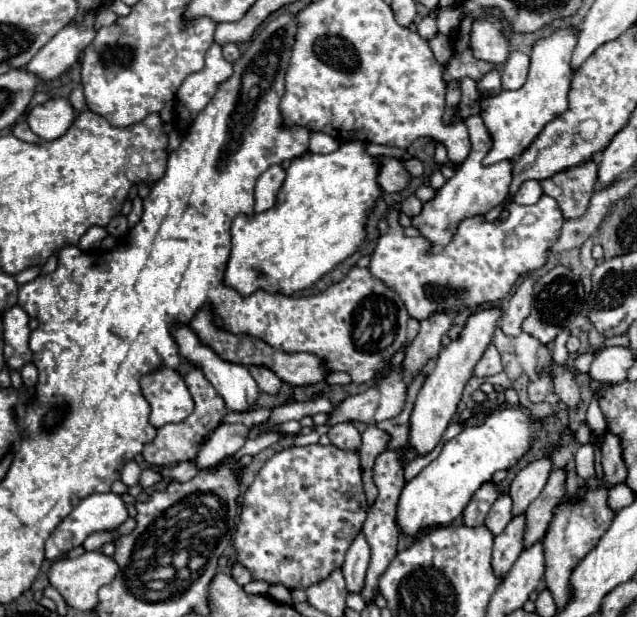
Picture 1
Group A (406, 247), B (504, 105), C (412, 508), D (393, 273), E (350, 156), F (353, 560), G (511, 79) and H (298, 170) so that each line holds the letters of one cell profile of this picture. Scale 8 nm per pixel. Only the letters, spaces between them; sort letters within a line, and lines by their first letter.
A D
B
C
E H
F
G

